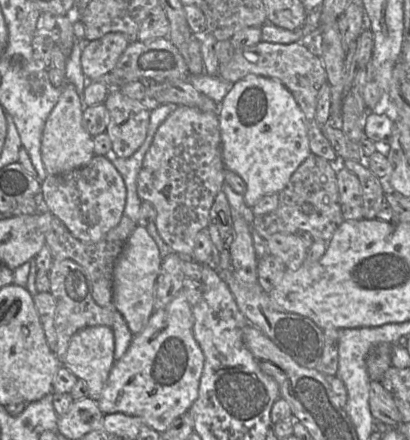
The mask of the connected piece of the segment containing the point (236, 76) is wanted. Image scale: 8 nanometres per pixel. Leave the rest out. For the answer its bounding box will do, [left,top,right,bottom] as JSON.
[220,41,339,161]

